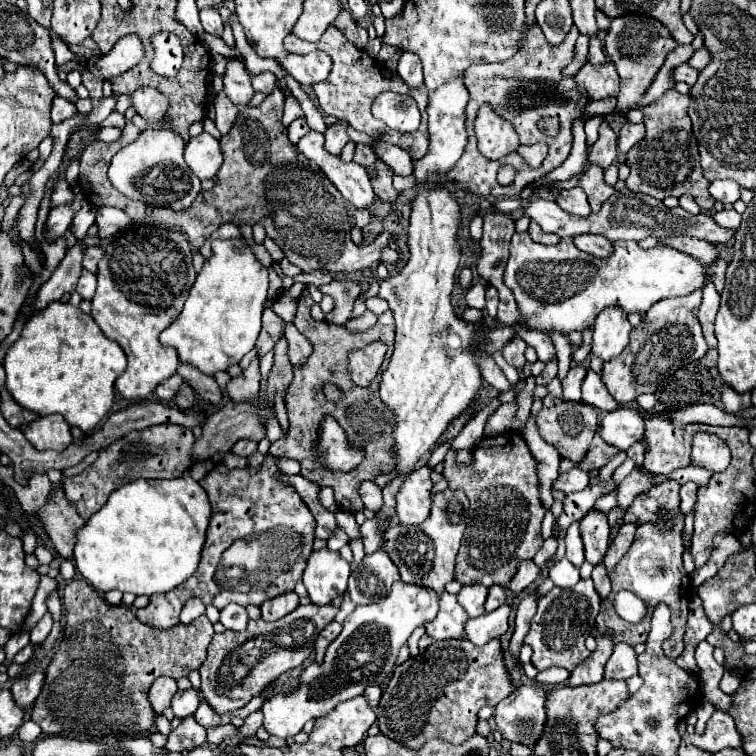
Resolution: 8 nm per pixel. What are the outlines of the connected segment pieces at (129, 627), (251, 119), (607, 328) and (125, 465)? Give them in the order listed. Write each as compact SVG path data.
M83 579L67 583L63 607L63 637L31 711L31 719L41 725L45 735L67 735L89 741L147 735L157 716L147 699L151 683L159 675L179 679L199 669L215 633L205 615L191 625L179 623L171 629L143 625L133 609L109 605Z
M275 85L259 107L243 107L231 131L221 139L225 159L219 171L219 183L215 183L211 191L201 191L189 209L171 211L167 207L155 207L149 221L181 227L197 249L221 223L261 223L267 235L283 249L285 257L305 273L315 269L353 273L379 263L381 251L389 247L391 241L397 241L399 235L383 231L371 247L357 247L351 241L351 235L345 231L347 205L325 173L313 161L307 161L289 141L287 129L281 123L283 103L285 93Z
M607 307L599 311L593 329L593 353L603 361L617 357L629 343L631 323L619 307Z
M155 425L145 431L135 431L131 437L123 437L111 443L107 449L99 451L97 461L87 467L81 475L63 477L63 491L65 497L75 505L77 513L87 521L93 513L97 513L111 491L117 487L131 483L135 479L175 479L181 477L191 465L191 447L195 437L191 429L181 425Z

